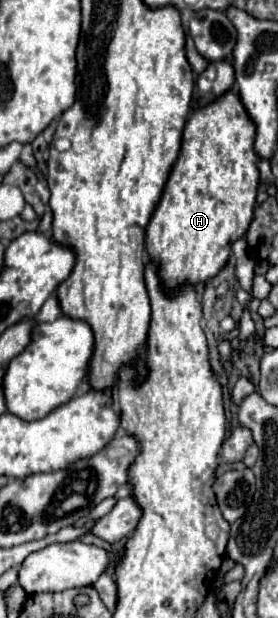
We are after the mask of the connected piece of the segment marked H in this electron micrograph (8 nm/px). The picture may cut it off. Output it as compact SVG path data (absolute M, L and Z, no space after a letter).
M233 90L191 112L179 158L145 236L149 258L159 264L159 274L169 290L185 282L199 284L213 278L227 264L231 244L247 232L259 186L253 138L255 124Z

